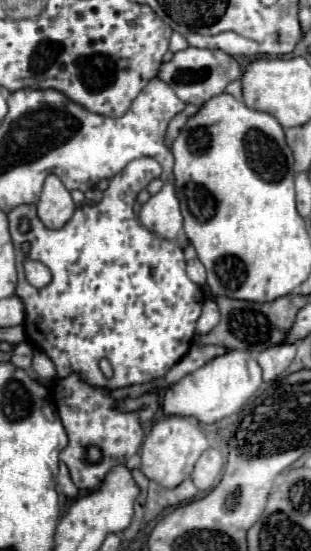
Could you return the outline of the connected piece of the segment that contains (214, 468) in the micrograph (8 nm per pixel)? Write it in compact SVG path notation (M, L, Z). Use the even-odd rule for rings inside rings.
M215 448L205 450L205 452L201 454L201 458L197 460L197 464L195 464L195 468L193 468L193 474L191 474L195 486L197 486L199 490L209 490L209 488L215 484L219 472L221 472L221 466L223 466L221 452L215 450Z

